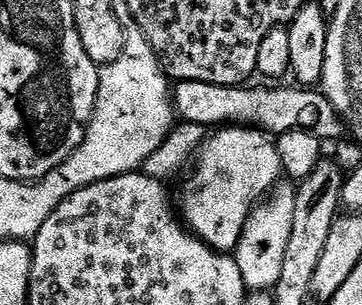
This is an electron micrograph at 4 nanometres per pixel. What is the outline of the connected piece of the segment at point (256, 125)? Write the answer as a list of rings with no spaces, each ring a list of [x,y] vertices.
[[[198,80],[176,82],[170,97],[174,114],[180,122],[198,124],[205,128],[237,125],[262,130],[272,136],[286,132],[308,130],[322,142],[343,139],[346,127],[340,114],[334,112],[323,91],[293,86],[294,88],[250,88],[251,86],[226,86],[202,84]]]

